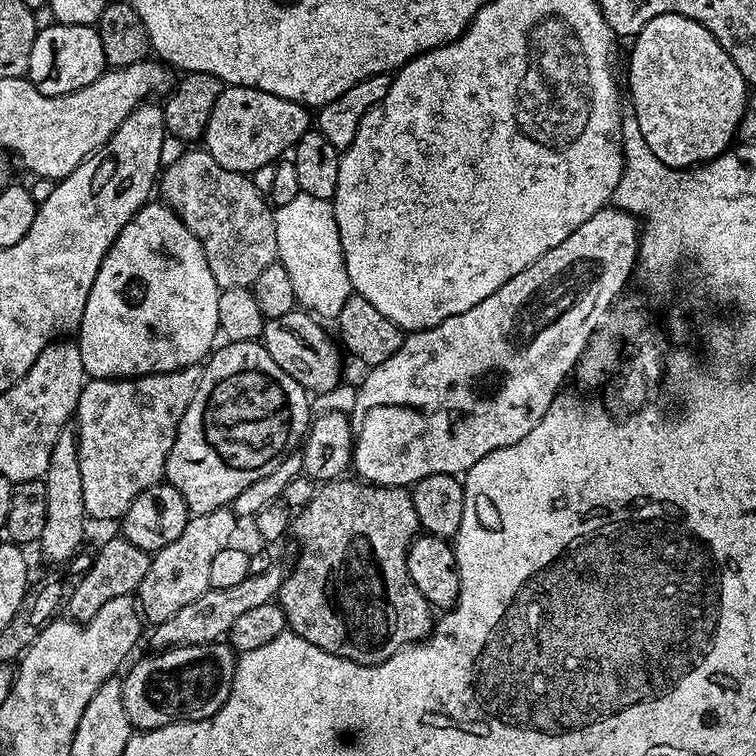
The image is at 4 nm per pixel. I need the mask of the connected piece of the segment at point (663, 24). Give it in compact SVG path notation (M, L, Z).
M662 14L658 18L650 18L631 44L628 88L626 84L627 95L628 92L632 95L630 112L638 122L638 130L642 130L642 138L646 138L646 146L654 150L654 158L658 158L658 162L666 162L666 166L671 168L688 170L729 151L740 131L750 86L742 78L738 66L734 66L730 54L722 50L714 34L682 14Z

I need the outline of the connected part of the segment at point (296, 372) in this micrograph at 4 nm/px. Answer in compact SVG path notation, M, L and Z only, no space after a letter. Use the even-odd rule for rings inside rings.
M294 310L290 314L282 314L282 318L265 320L262 335L264 349L298 382L309 394L315 392L332 392L340 384L340 356L341 349L337 341L328 337L328 332L323 328L317 317L303 311Z

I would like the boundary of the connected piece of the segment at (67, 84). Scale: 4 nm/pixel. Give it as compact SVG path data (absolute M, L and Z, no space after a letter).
M49 23L49 28L41 27L34 38L34 46L30 50L30 66L27 80L42 94L47 96L65 96L74 94L74 90L82 90L82 86L90 86L94 78L98 78L108 68L106 54L102 54L102 38L99 31L91 24L58 24Z

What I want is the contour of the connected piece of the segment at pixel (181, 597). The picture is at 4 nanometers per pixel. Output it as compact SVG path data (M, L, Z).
M219 508L218 510L191 515L186 524L186 529L182 534L170 542L169 546L164 546L162 550L153 553L150 570L146 572L146 577L139 584L136 591L136 602L140 609L141 617L151 625L158 625L167 618L173 617L182 607L188 606L195 599L210 589L211 562L214 562L215 555L219 551L228 548L233 543L233 536L236 532L238 518L231 509Z

